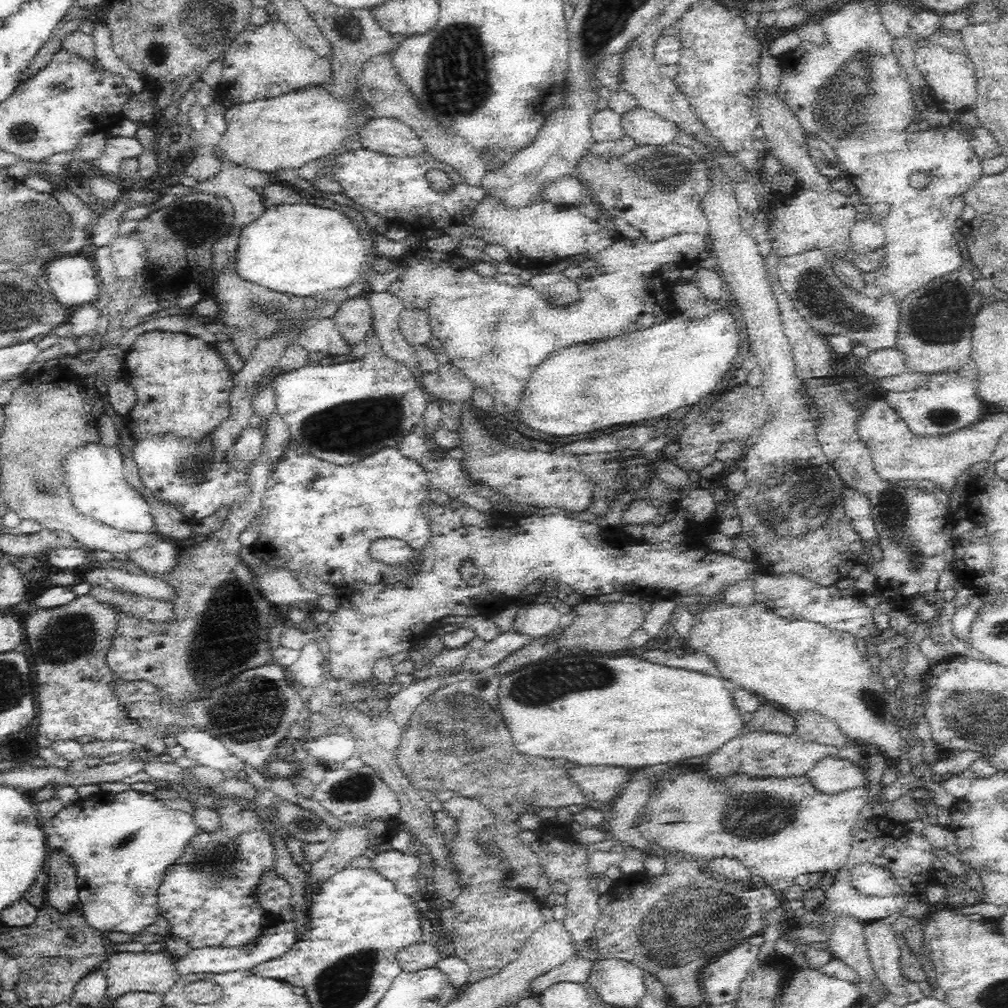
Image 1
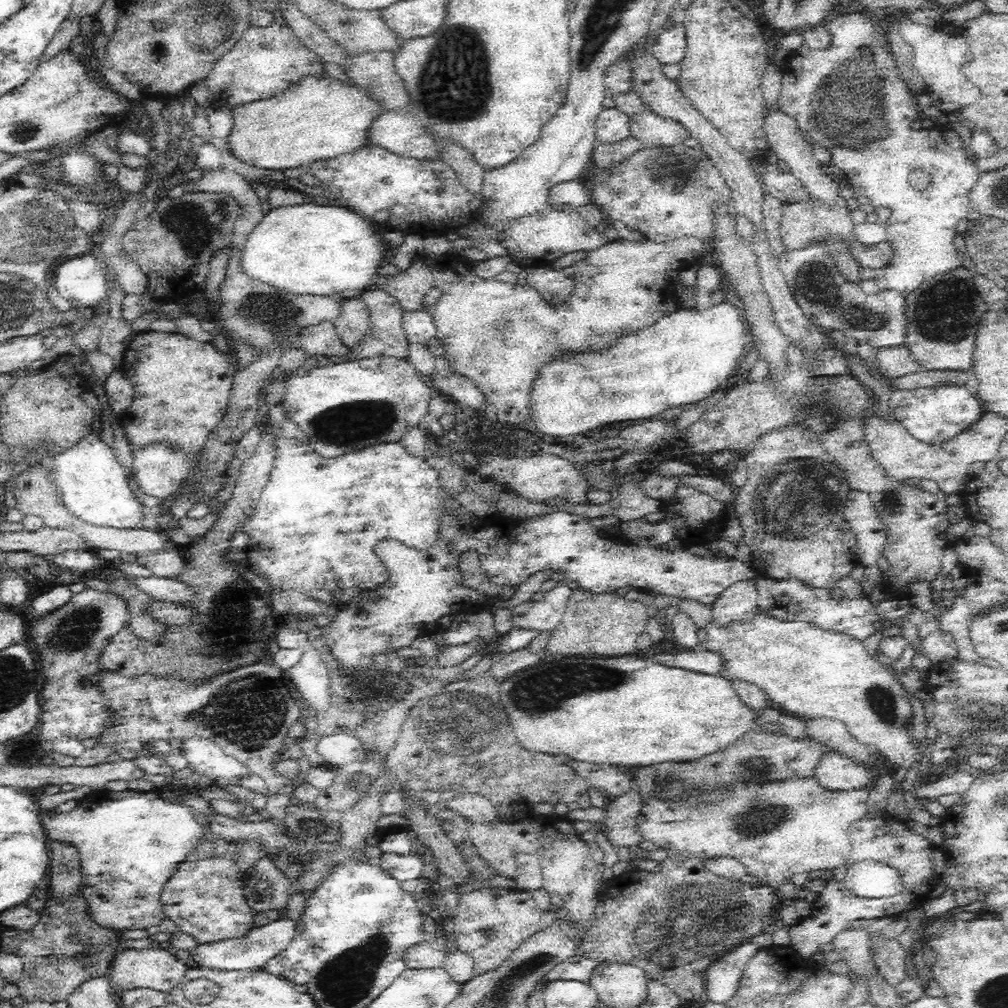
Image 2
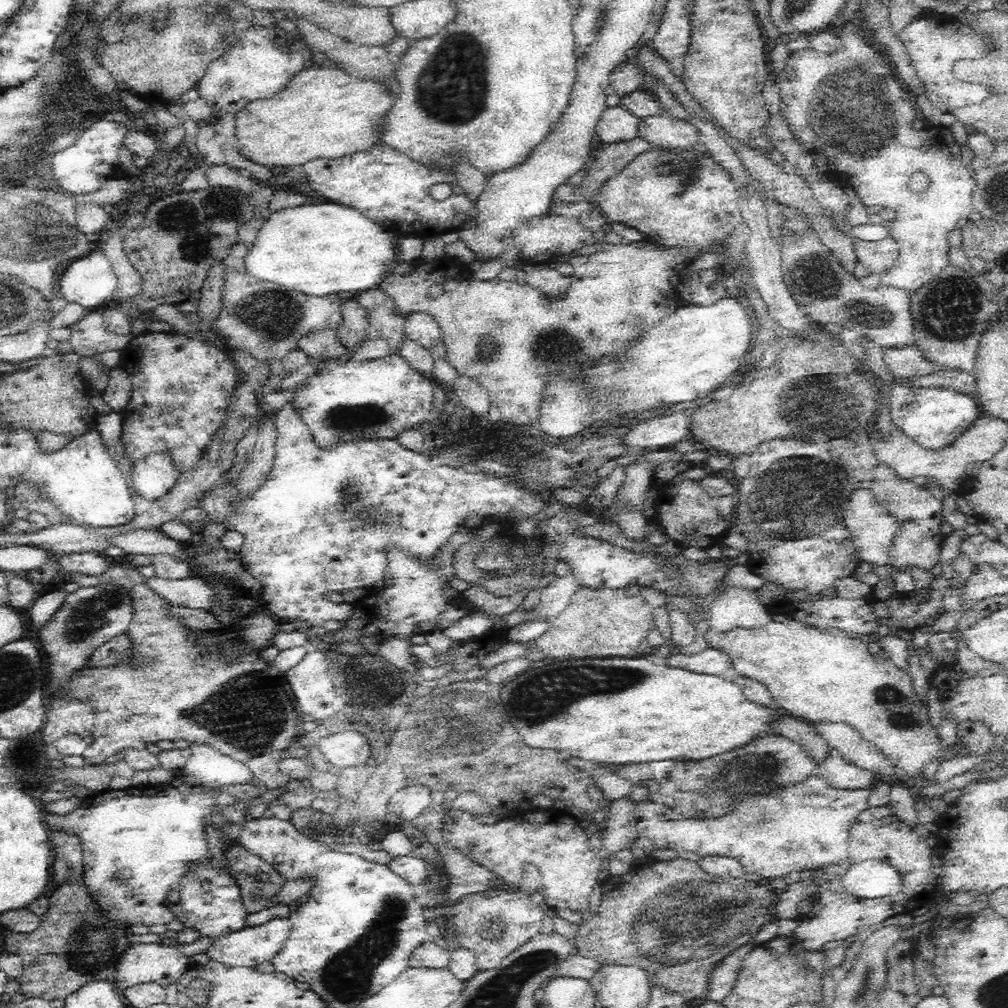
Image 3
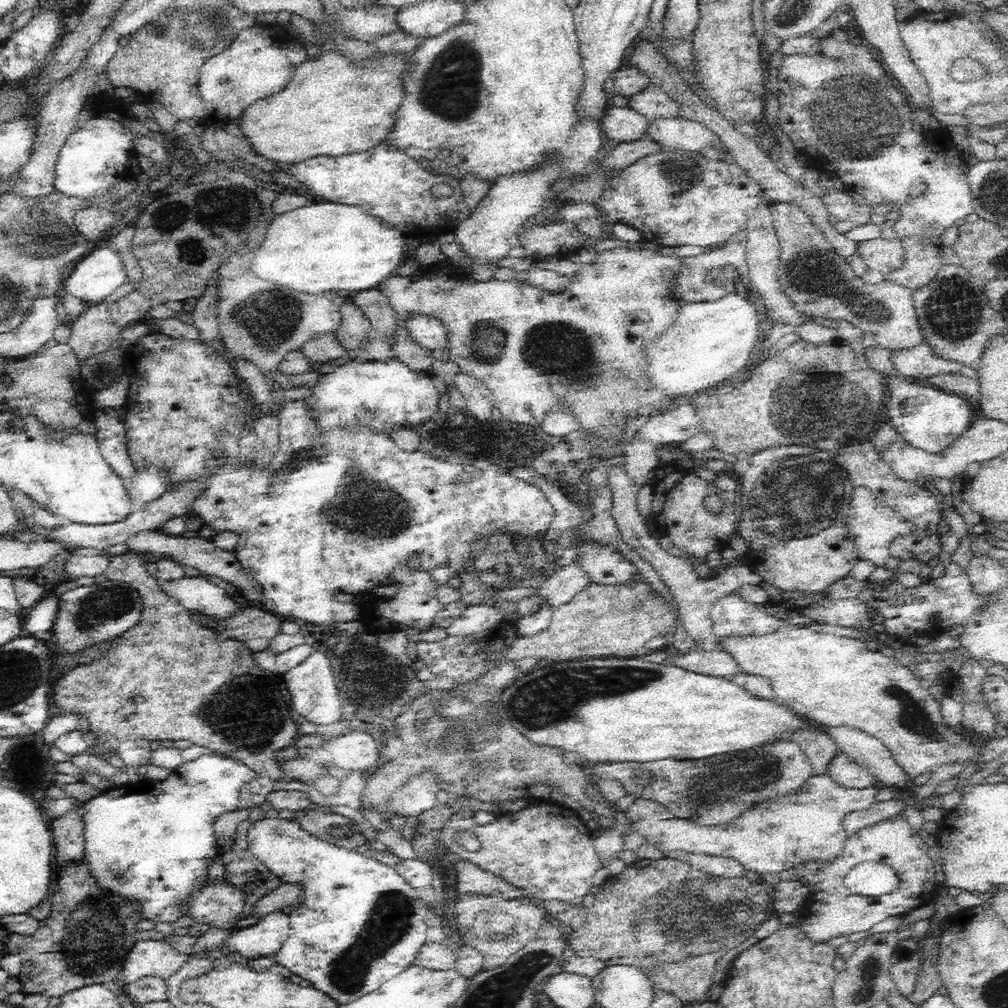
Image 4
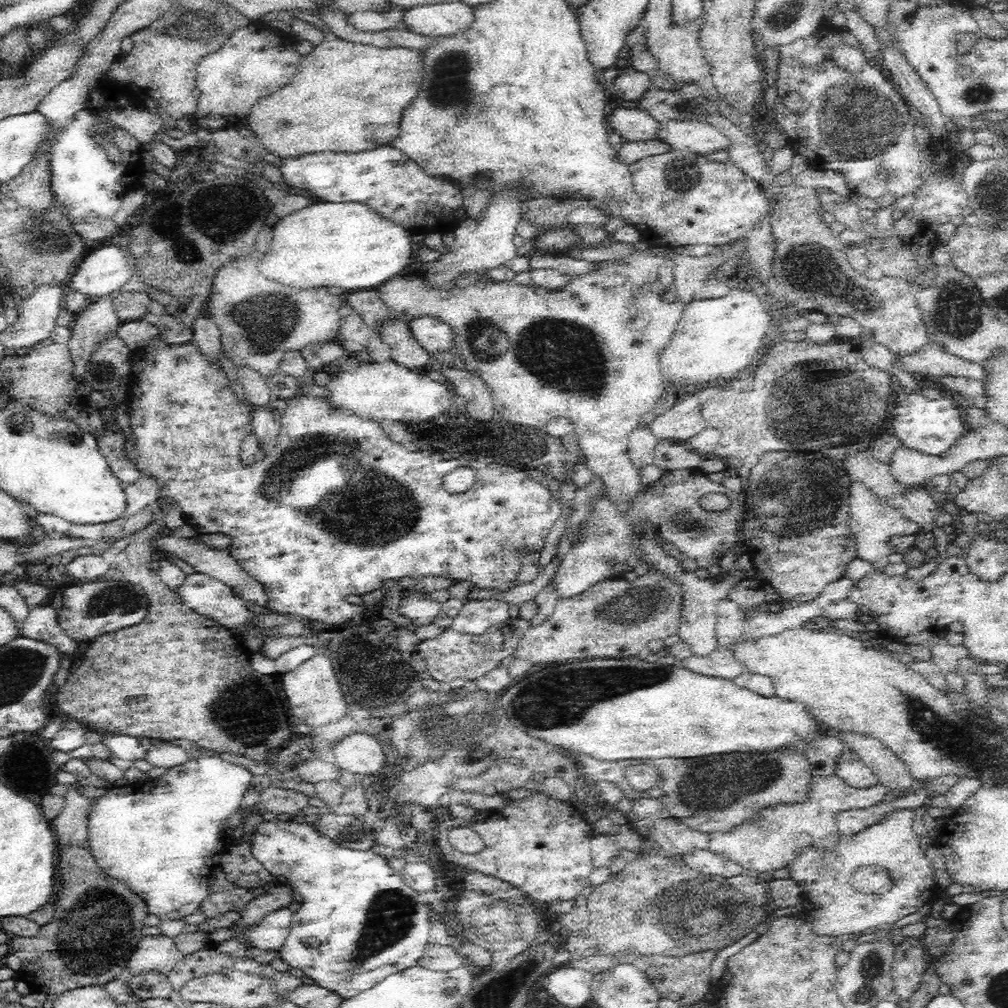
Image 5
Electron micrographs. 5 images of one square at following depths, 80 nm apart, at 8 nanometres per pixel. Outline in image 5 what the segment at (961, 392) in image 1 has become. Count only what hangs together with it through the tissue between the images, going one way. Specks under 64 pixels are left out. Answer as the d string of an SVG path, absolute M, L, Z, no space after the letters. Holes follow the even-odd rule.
M893 382L894 404L892 404L892 434L899 438L906 448L916 449L921 453L940 456L946 452L968 430L964 409L951 392L934 388L912 390Z

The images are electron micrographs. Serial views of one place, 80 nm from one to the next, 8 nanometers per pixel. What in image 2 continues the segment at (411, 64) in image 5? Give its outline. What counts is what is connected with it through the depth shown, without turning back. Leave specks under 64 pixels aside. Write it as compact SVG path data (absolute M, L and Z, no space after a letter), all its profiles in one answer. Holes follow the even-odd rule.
M326 76L324 79L308 78L288 88L282 95L269 100L256 100L252 103L232 108L232 130L225 139L234 158L250 166L264 170L286 170L310 165L315 160L333 159L335 156L352 152L368 145L368 128L378 117L380 107L352 82L340 82Z

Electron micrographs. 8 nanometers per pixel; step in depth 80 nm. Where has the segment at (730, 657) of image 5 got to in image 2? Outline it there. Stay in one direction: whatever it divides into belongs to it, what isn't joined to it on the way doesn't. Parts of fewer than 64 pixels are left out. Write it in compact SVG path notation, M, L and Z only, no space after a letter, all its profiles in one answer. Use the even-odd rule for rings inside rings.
M703 648L695 651L679 651L678 654L656 652L656 654L652 654L652 662L670 668L683 668L692 672L722 677L723 660L721 656Z

